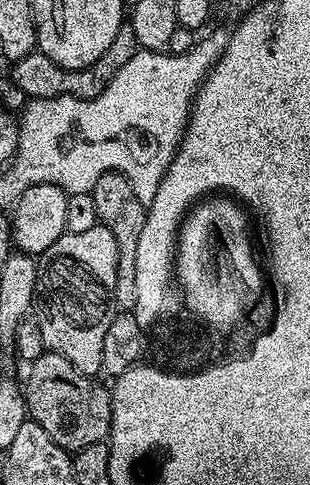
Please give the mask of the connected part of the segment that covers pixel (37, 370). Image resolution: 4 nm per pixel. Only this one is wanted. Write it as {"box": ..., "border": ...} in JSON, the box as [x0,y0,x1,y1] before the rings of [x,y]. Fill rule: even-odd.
{"box":[24,354,112,452],"border":[[[42,354],[35,362],[29,363],[30,375],[24,381],[26,413],[29,421],[40,424],[48,436],[67,452],[88,448],[88,444],[106,442],[110,437],[112,420],[111,391],[93,377],[81,374],[64,356]]]}

